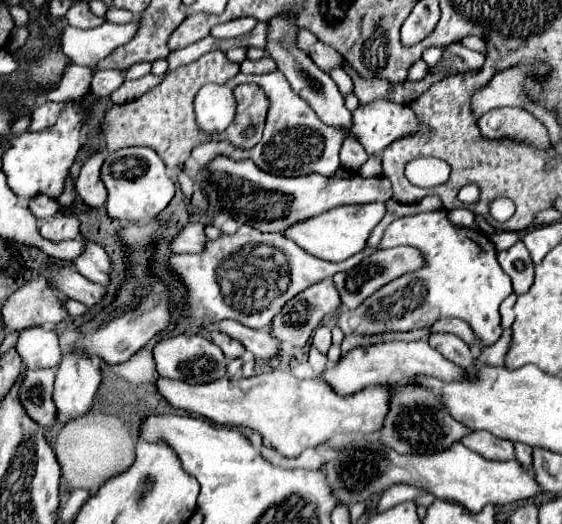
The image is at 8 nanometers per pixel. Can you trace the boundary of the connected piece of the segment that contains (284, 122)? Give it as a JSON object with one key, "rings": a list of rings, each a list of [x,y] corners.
{"rings":[[[279,70],[269,72],[269,74],[259,74],[259,76],[239,72],[229,82],[231,84],[253,82],[253,84],[257,84],[265,90],[271,104],[269,104],[269,112],[267,112],[263,140],[257,146],[249,148],[249,150],[235,148],[229,140],[197,144],[191,150],[191,158],[199,166],[209,164],[211,156],[225,154],[225,156],[231,156],[233,160],[251,158],[263,172],[277,174],[277,176],[303,176],[303,174],[313,174],[313,172],[333,174],[339,168],[339,150],[341,150],[341,144],[343,144],[347,132],[343,128],[323,124],[317,118],[317,114],[311,110],[311,106],[307,106],[307,102],[297,92],[293,92],[293,88],[287,84],[287,78]]]}

